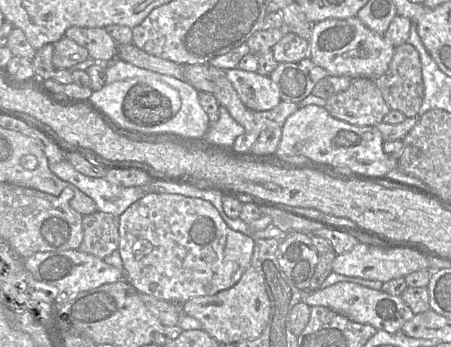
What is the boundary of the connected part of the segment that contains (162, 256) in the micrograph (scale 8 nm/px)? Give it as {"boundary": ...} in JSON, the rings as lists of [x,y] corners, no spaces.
{"boundary":[[[148,194],[130,205],[119,217],[119,247],[123,261],[125,279],[140,293],[147,294],[157,299],[184,304],[191,298],[198,296],[211,296],[220,291],[227,290],[234,286],[241,278],[244,271],[251,266],[251,259],[254,250],[254,239],[252,236],[244,235],[228,227],[221,218],[217,209],[208,201],[183,196],[180,194]]]}

